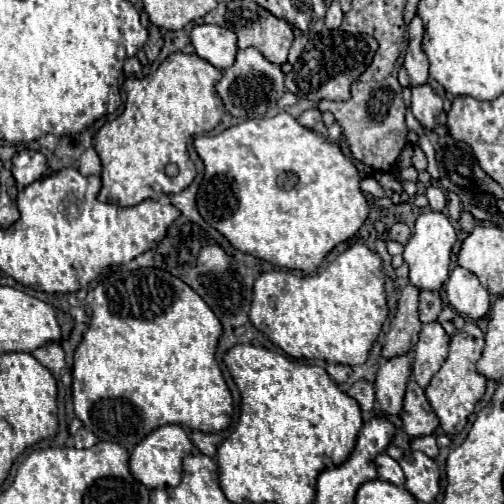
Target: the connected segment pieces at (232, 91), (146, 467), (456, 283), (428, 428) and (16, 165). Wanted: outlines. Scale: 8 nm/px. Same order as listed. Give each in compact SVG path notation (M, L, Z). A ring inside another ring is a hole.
M256 48L238 50L236 62L224 70L224 76L218 82L216 90L222 96L226 110L232 116L240 116L240 118L264 116L268 112L268 108L276 106L276 102L288 92L284 86L282 68L278 64L272 64L270 60L266 60Z
M178 424L160 426L152 434L148 434L136 448L130 452L130 470L146 488L166 488L166 486L178 486L182 480L182 460L184 456L194 452L194 444L188 438L188 432Z
M456 266L450 272L444 290L450 300L448 304L458 314L474 318L474 320L480 320L486 316L490 308L490 294L470 270Z
M408 382L402 422L406 434L410 436L428 436L438 428L438 416L434 414L424 390L416 382Z
M22 150L12 158L12 176L16 178L20 188L42 178L46 170L46 156L38 150Z

